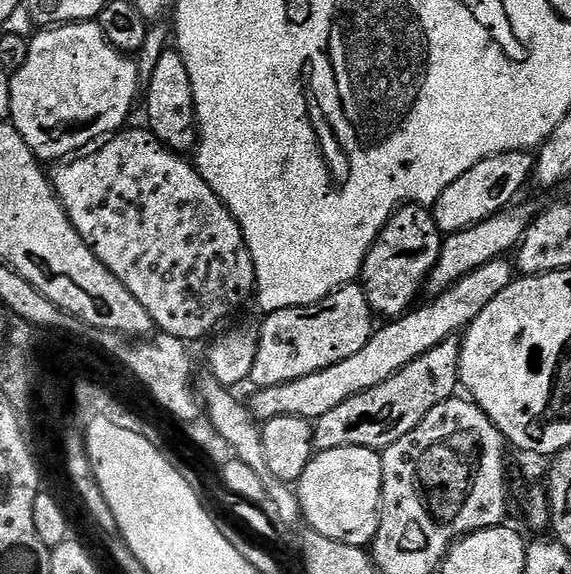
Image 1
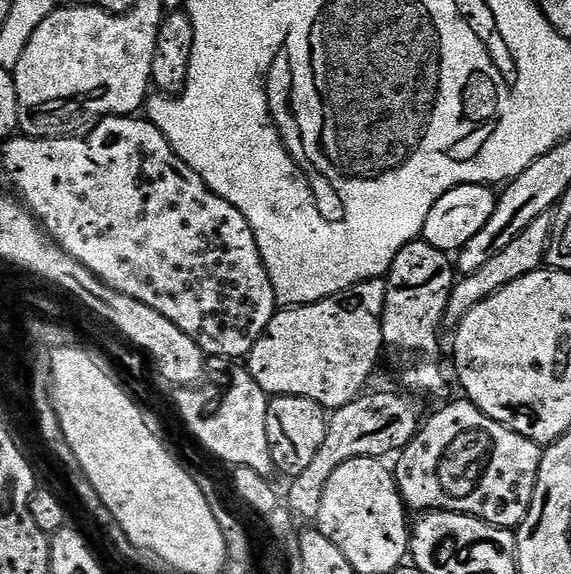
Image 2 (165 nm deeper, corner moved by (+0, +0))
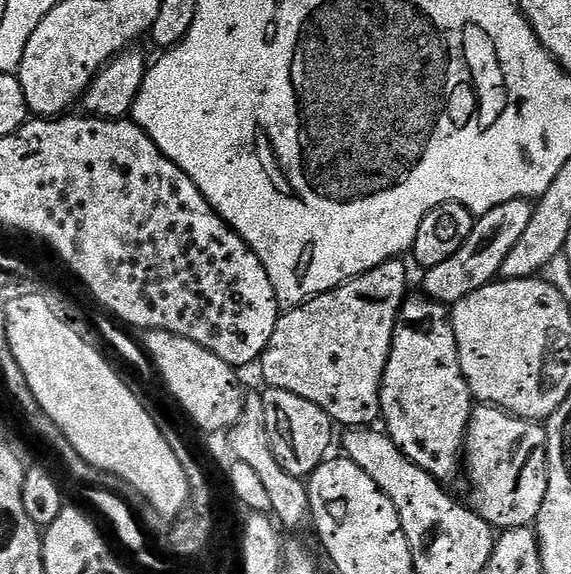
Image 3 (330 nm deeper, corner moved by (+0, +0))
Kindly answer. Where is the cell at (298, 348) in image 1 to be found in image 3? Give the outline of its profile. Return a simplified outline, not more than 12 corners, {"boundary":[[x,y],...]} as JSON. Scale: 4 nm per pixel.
{"boundary":[[386,260],[287,309],[263,383],[345,429],[381,419],[410,292]]}

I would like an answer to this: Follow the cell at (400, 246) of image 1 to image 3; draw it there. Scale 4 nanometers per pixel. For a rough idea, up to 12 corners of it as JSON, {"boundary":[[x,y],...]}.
{"boundary":[[409,295],[380,383],[388,437],[449,482],[473,407],[449,309]]}

